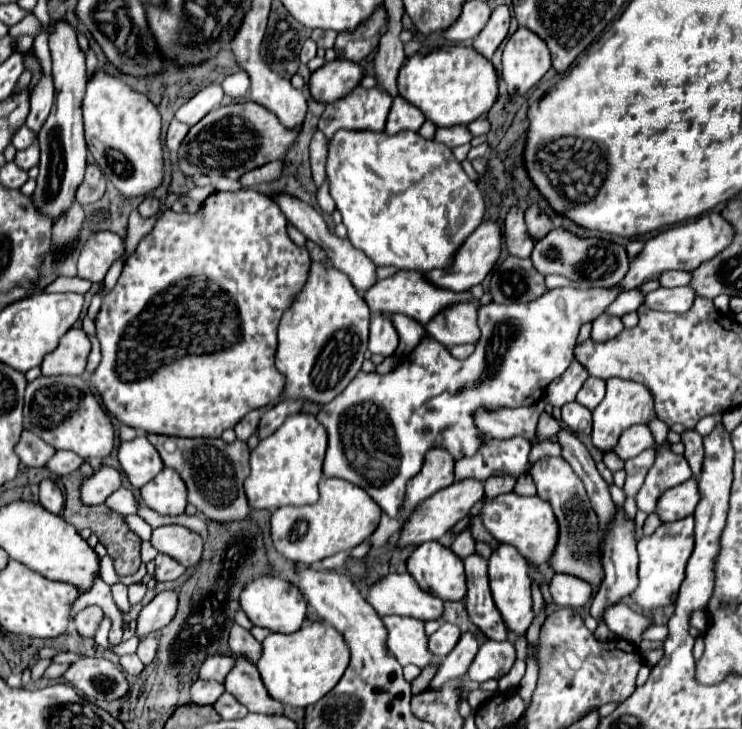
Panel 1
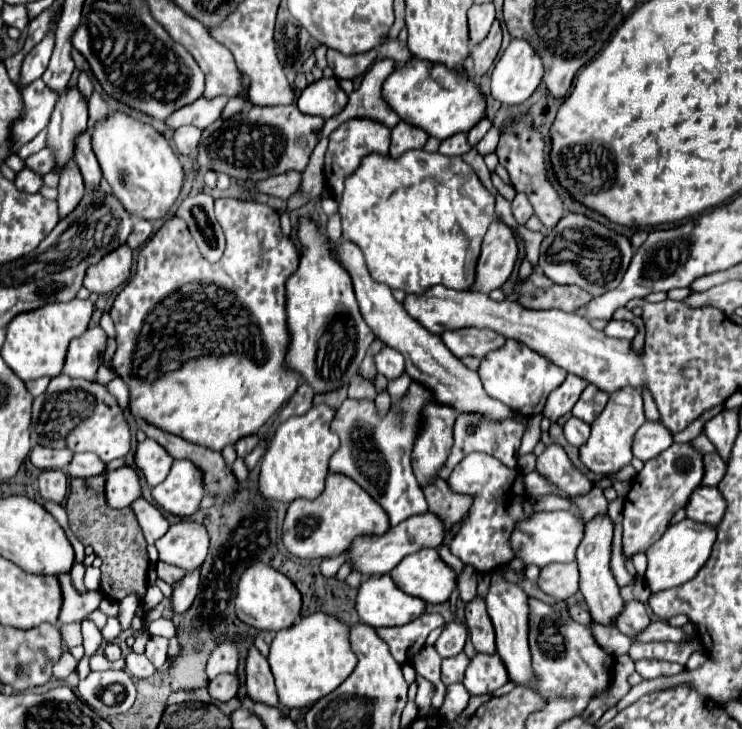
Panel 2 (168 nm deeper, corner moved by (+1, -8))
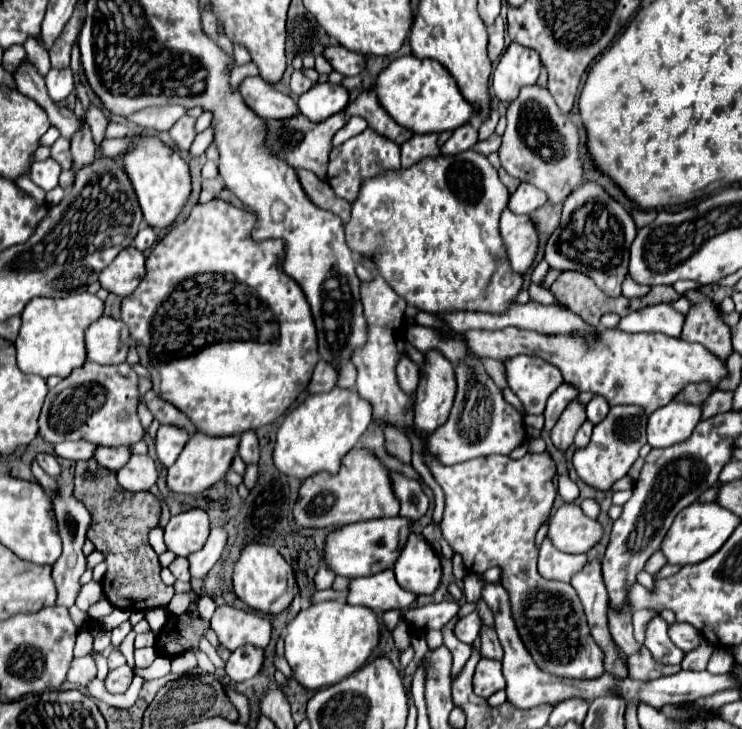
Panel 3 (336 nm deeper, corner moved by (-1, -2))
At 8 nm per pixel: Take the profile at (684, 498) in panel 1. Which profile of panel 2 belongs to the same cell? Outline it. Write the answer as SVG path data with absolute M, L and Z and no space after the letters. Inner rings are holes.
M698 486L692 492L692 498L688 500L688 506L684 506L686 518L702 524L712 524L716 526L726 510L726 502L718 488L708 488L708 486Z

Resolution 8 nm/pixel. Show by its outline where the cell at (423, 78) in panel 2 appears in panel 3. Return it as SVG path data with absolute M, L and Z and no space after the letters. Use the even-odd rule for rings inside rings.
M416 56L392 60L378 74L374 92L380 106L392 116L392 120L416 134L440 134L444 130L456 130L458 126L464 126L474 114L472 104L460 94L450 72L446 72L446 68L436 60L418 60Z

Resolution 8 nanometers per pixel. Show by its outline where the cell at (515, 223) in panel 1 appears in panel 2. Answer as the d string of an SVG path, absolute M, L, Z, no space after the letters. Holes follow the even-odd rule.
M516 194L512 200L512 214L518 224L526 224L526 220L532 216L532 206L524 194Z

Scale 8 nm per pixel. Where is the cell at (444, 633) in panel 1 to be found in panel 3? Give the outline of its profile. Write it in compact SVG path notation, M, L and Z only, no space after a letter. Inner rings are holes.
M472 612L472 614L468 614L466 618L460 618L460 620L458 620L458 624L456 624L456 628L454 628L454 634L456 634L462 642L472 644L472 642L478 638L480 628L482 628L482 620L480 620L478 612Z

